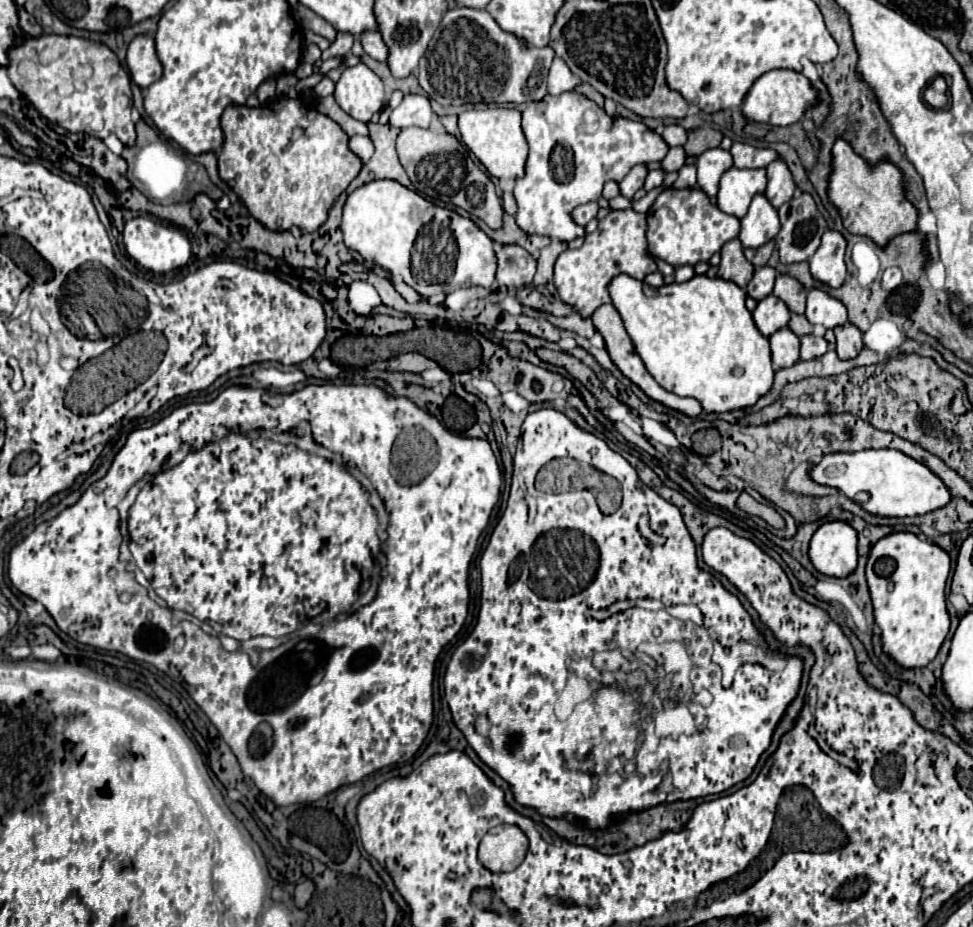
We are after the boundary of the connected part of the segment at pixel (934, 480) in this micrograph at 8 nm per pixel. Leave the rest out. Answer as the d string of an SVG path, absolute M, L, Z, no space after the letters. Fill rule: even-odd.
M861 450L861 452L837 452L827 454L819 464L813 466L811 478L819 484L835 486L849 498L859 492L869 492L869 502L863 508L877 516L919 516L947 506L953 494L937 474L933 474L923 462L901 454L899 450Z

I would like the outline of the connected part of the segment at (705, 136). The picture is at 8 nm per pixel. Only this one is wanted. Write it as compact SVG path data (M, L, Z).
M695 128L689 132L689 140L685 144L685 152L687 154L701 154L709 148L719 146L723 134L715 128Z

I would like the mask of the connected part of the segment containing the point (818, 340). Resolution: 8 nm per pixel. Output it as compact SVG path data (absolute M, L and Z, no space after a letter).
M805 334L801 336L801 360L811 360L827 352L827 340L823 336Z

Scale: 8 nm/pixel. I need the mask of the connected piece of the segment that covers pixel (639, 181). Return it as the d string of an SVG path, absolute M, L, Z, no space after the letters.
M639 164L639 166L633 166L631 172L621 180L619 188L621 188L621 194L627 196L627 198L633 198L633 194L643 188L645 184L645 178L647 178L647 166L645 164Z

